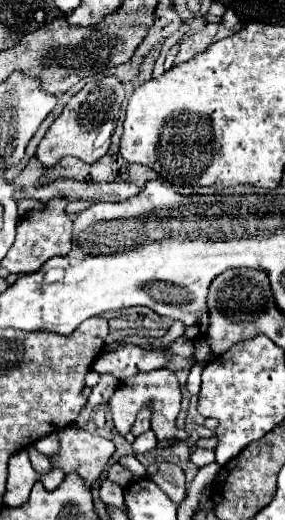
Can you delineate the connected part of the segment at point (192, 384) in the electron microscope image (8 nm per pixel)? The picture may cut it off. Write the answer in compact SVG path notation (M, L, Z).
M207 361L195 363L193 369L191 369L191 373L189 373L189 379L187 379L187 391L189 391L191 395L197 395L199 389L201 389L201 371L203 371L203 365L205 365L205 363L207 363Z

